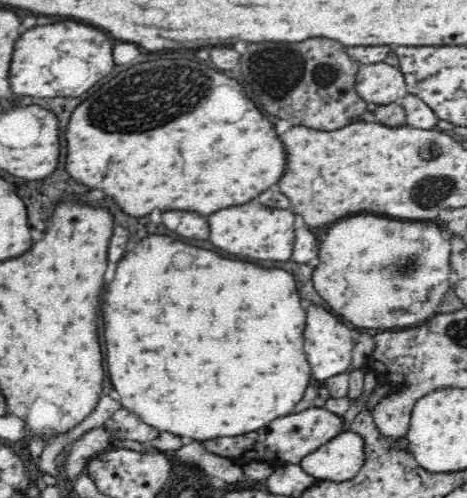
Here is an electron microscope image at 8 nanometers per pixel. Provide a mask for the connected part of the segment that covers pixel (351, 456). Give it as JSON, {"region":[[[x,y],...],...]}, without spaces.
{"region":[[[346,429],[311,454],[299,466],[318,480],[341,482],[356,477],[364,463],[364,438]]]}

